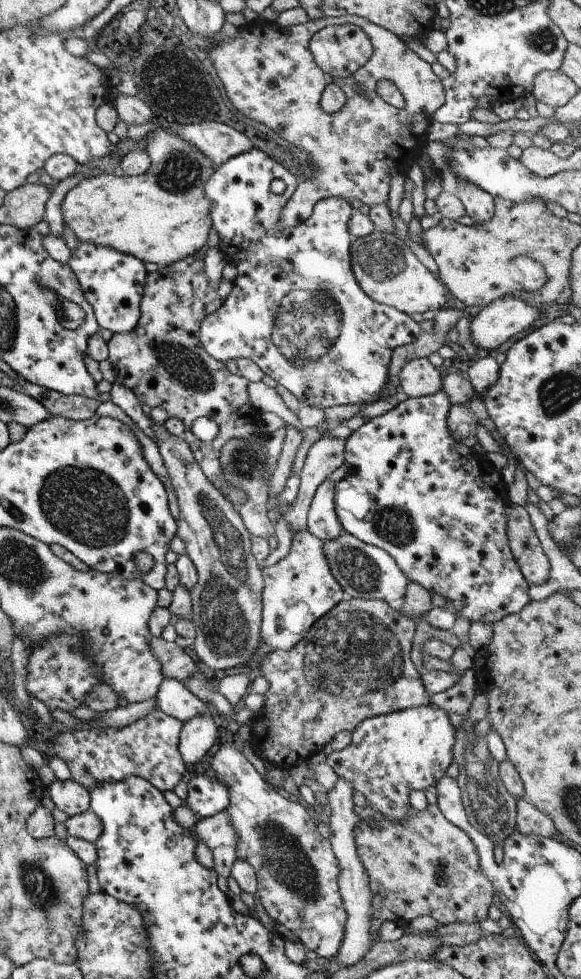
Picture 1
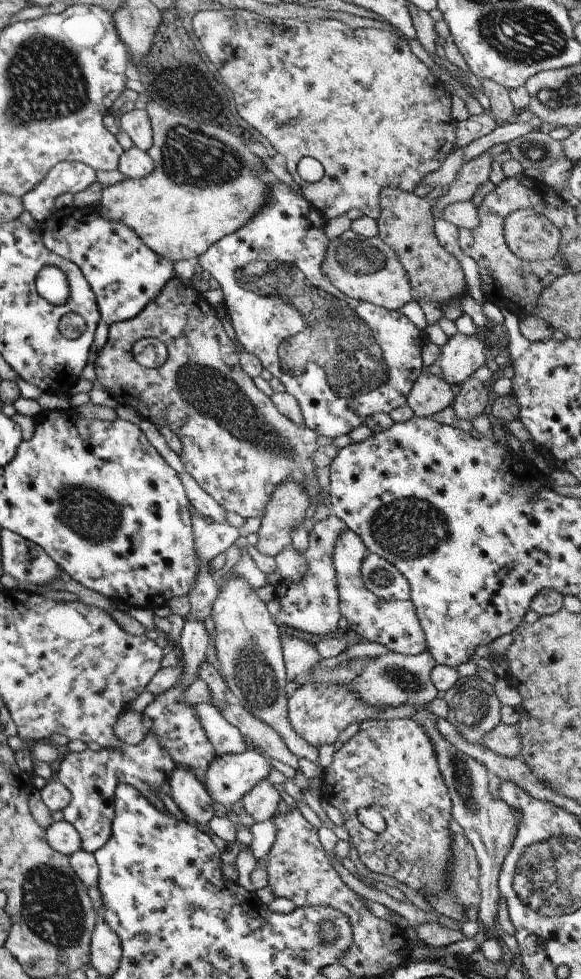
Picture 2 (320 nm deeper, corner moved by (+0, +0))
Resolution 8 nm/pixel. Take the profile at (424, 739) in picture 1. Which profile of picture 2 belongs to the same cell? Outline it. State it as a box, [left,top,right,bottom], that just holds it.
[319,719,451,895]

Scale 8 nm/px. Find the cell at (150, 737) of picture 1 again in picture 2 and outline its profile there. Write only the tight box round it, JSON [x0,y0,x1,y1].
[55,732,174,854]

